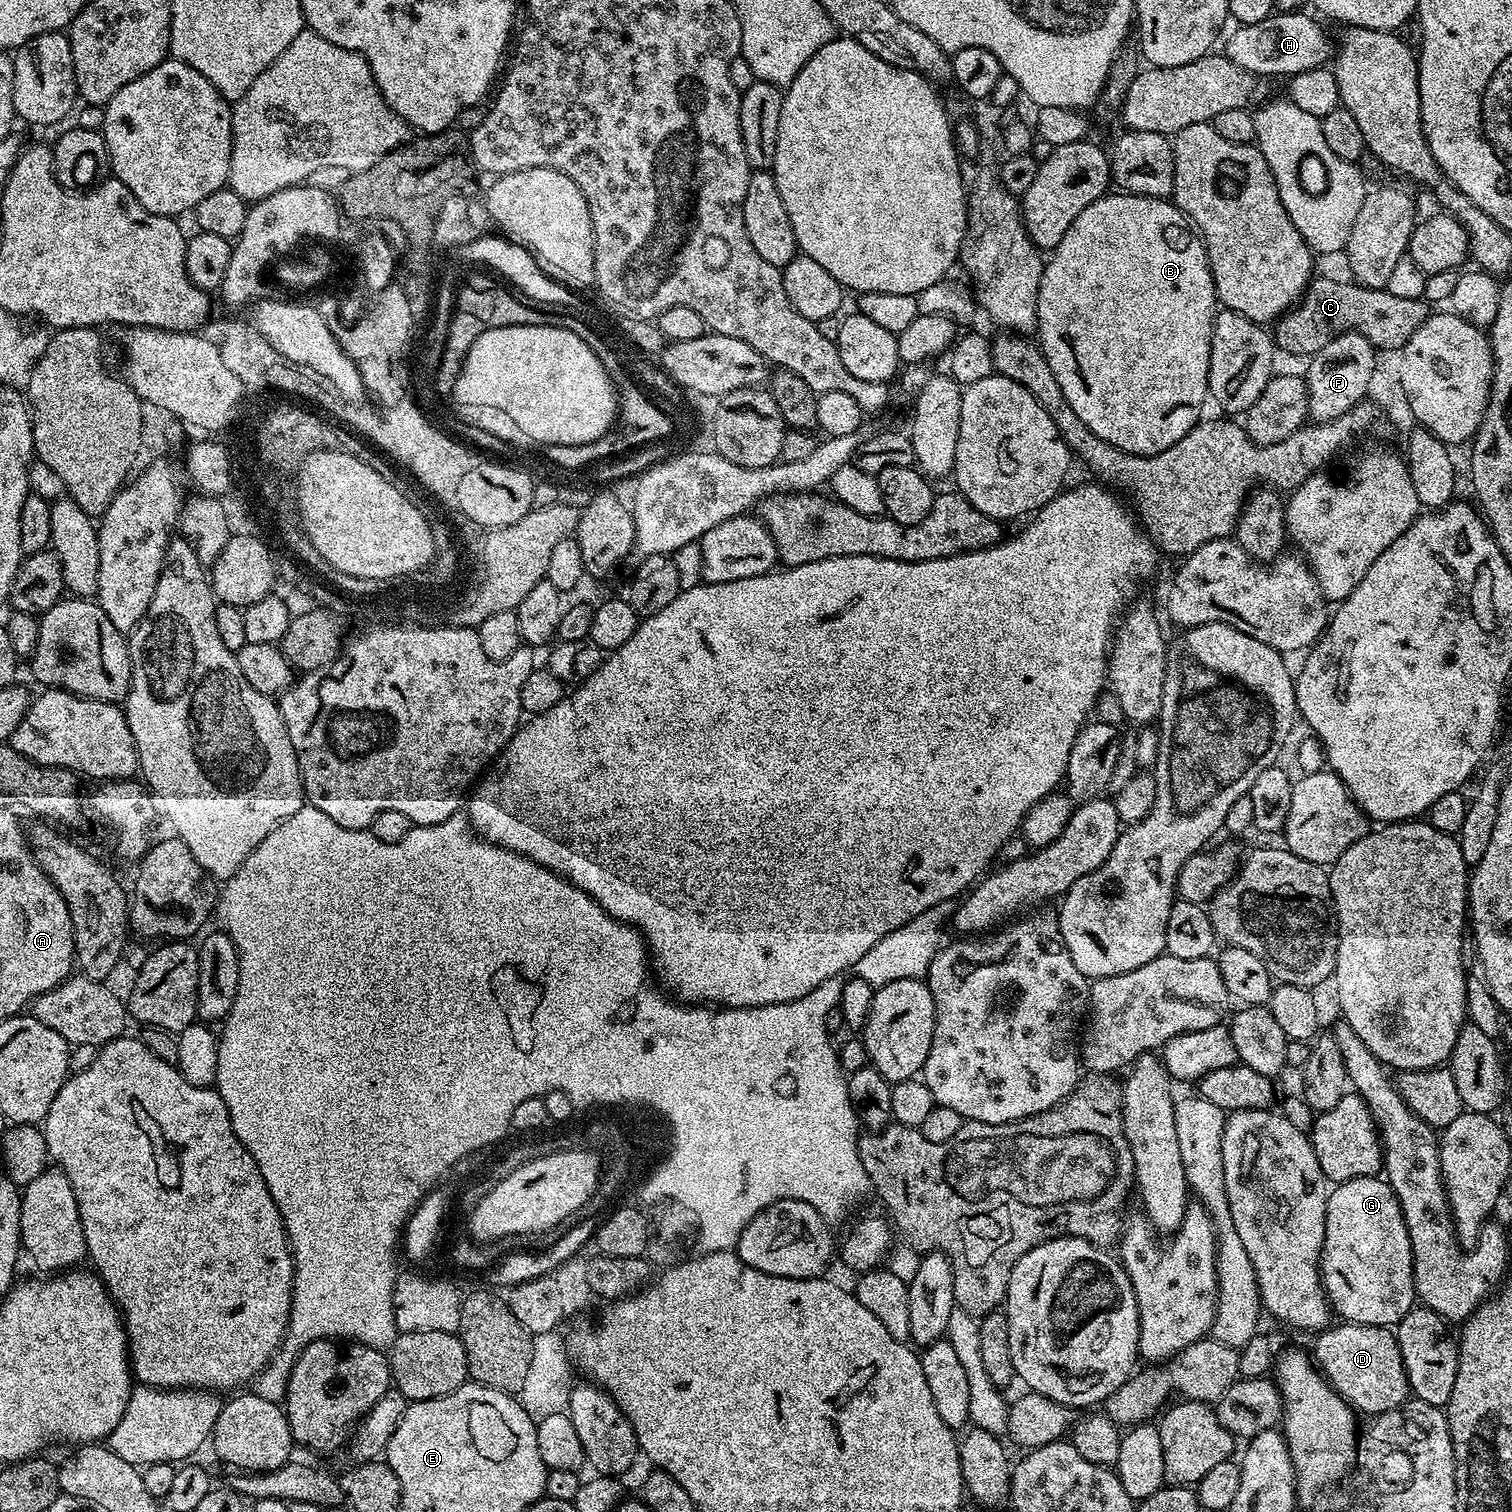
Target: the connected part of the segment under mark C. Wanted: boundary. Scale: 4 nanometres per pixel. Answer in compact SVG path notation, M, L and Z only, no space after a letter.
M1317 275L1309 280L1300 303L1293 304L1274 324L1274 344L1277 349L1312 357L1326 342L1343 332L1362 334L1381 353L1399 353L1414 338L1418 326L1430 315L1430 305L1423 298L1398 298L1382 288L1365 288L1362 284L1331 280Z

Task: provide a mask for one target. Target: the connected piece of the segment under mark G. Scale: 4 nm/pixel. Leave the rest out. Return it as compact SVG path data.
M1356 1176L1353 1180L1341 1180L1329 1191L1328 1205L1326 1206L1326 1234L1324 1245L1320 1255L1320 1281L1324 1284L1324 1294L1332 1306L1333 1313L1341 1321L1350 1324L1369 1324L1370 1326L1382 1326L1387 1328L1400 1323L1401 1318L1408 1313L1417 1303L1416 1283L1412 1280L1412 1247L1410 1246L1410 1234L1404 1221L1404 1215L1400 1209L1398 1198L1394 1190L1389 1186L1387 1179L1375 1176Z

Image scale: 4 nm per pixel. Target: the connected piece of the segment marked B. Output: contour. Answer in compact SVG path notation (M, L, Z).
M1105 194L1099 196L1074 222L1070 222L1070 230L1062 234L1062 242L1051 249L1049 258L1041 274L1041 284L1037 294L1037 322L1035 331L1040 334L1038 343L1044 351L1046 362L1050 362L1050 370L1054 370L1054 378L1058 378L1058 386L1062 386L1062 394L1066 394L1066 402L1098 438L1110 442L1110 446L1118 446L1118 450L1129 452L1135 456L1153 456L1162 450L1170 450L1174 442L1182 442L1186 434L1202 419L1200 411L1204 408L1204 399L1209 399L1208 375L1210 374L1210 346L1212 345L1212 323L1216 321L1218 301L1212 271L1208 265L1208 251L1204 248L1203 239L1194 231L1187 216L1176 207L1171 199L1159 196L1134 196L1131 194Z

